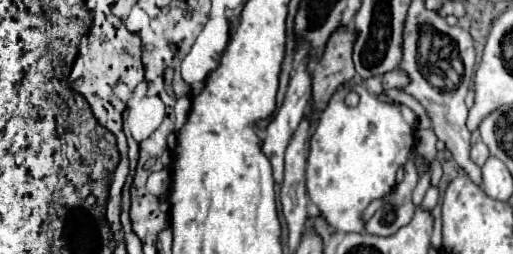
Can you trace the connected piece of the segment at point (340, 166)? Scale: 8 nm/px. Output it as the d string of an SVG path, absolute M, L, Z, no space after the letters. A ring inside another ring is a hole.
M361 84L353 88L339 88L331 96L327 108L319 112L315 130L309 138L309 156L307 156L307 194L309 194L309 200L319 208L321 216L329 226L333 226L337 232L343 232L343 234L363 232L365 228L363 210L375 198L381 198L395 188L397 170L403 168L407 158L413 154L415 132L417 132L417 116L411 108L401 104L381 102L375 94L371 94ZM349 90L355 90L361 98L359 104L353 108L343 102Z

